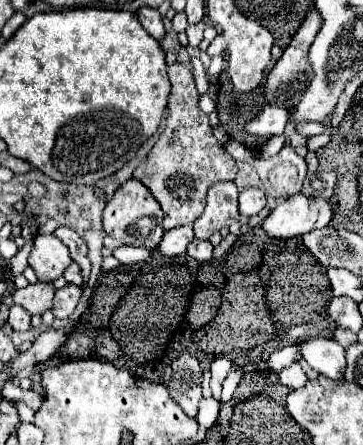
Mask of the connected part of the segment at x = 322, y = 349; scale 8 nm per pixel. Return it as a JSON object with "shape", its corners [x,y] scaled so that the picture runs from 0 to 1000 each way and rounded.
{"shape":[[[868,757],[851,766],[824,771],[835,807],[884,843],[917,852],[917,856],[945,856],[950,829],[956,829],[956,807],[950,807],[950,784],[901,757]]]}

